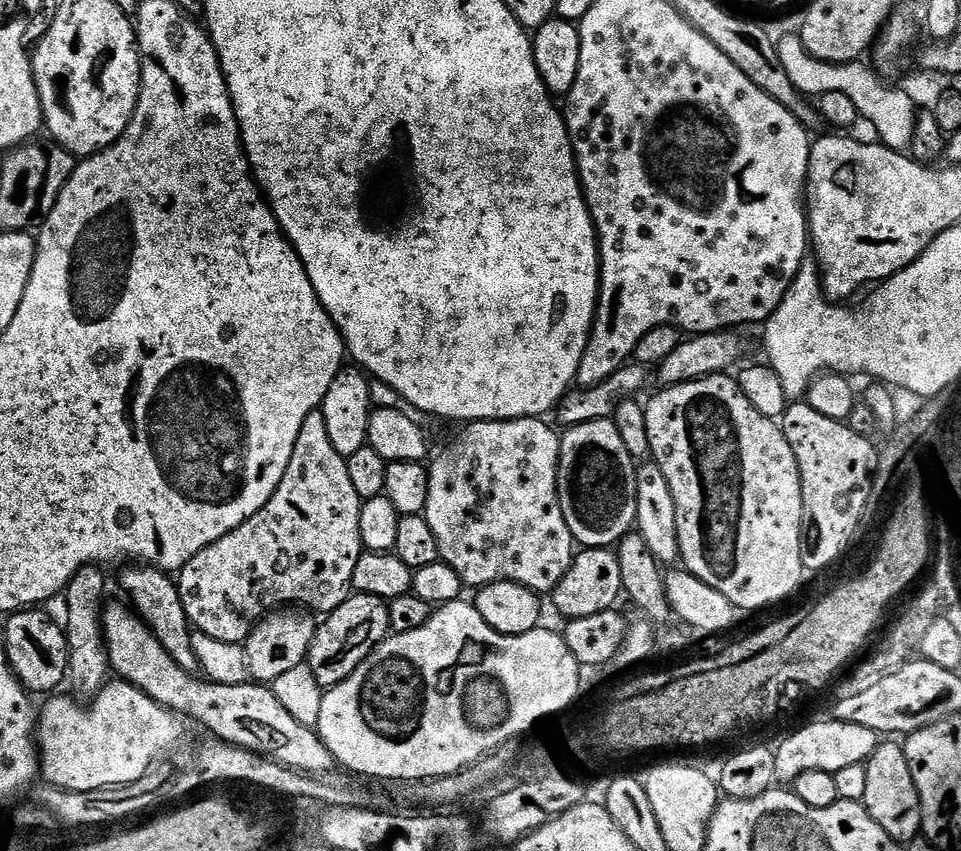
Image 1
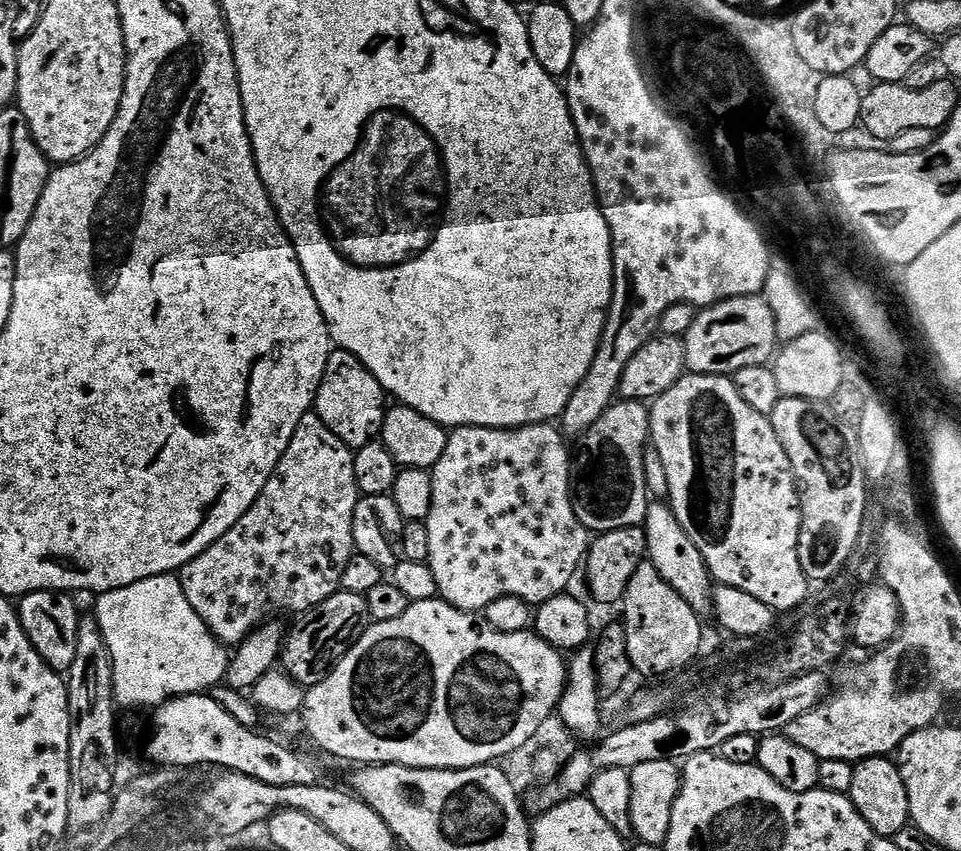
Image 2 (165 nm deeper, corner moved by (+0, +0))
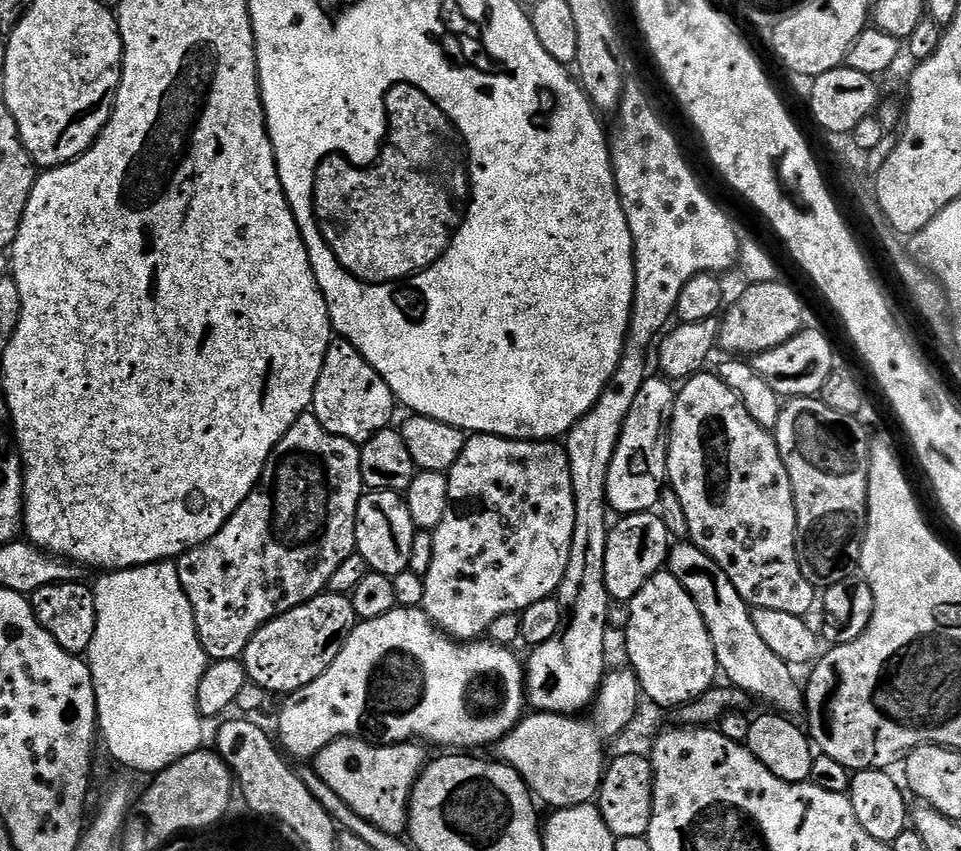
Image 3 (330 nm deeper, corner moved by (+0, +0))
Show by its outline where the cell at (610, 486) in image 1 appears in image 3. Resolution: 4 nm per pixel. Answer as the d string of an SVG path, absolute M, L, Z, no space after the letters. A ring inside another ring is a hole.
M652 374L646 382L642 382L642 390L638 390L638 398L634 406L630 406L630 414L626 414L626 426L622 426L618 446L610 462L610 474L606 474L606 498L613 513L629 516L635 512L653 511L659 505L668 479L668 431L672 425L676 394L673 381L663 375Z

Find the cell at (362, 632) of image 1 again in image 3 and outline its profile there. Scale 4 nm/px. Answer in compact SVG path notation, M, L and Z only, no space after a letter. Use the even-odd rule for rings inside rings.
M325 590L312 600L307 600L302 606L290 610L281 616L275 616L266 626L250 638L242 657L245 672L248 673L249 681L255 687L265 688L270 694L284 692L291 694L310 686L314 678L318 678L338 658L338 654L344 649L346 638L350 638L352 631L356 629L358 617L352 605L351 595Z

